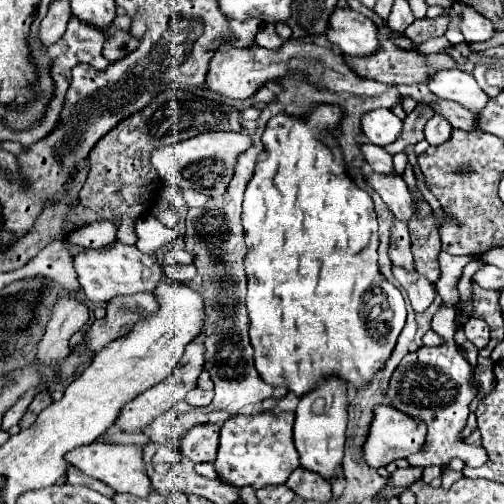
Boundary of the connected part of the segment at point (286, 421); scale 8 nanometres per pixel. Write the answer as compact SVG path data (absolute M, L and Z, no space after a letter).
M257 412L231 416L221 428L215 470L235 486L279 486L299 466L299 452L293 446L293 412Z

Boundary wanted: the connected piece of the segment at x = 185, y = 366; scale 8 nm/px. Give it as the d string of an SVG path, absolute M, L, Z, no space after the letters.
M191 342L191 344L185 348L185 354L183 354L181 362L179 362L177 368L171 372L171 376L165 378L163 382L157 382L155 386L147 388L145 392L141 392L139 396L135 396L131 402L127 402L127 404L121 408L115 424L117 424L123 432L133 432L133 430L141 432L141 430L145 430L157 416L161 416L161 414L165 414L167 410L171 410L179 398L183 400L185 394L195 388L197 376L201 374L201 370L203 370L203 346L201 346L199 342Z

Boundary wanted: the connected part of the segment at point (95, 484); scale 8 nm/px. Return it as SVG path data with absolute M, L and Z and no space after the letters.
M69 466L69 470L67 470L67 484L87 486L87 488L93 488L93 490L101 492L103 496L113 496L113 494L115 494L115 492L113 492L111 488L107 488L103 482L99 482L99 480L95 480L95 478L87 476L87 474L83 474L83 472L77 470L75 466Z

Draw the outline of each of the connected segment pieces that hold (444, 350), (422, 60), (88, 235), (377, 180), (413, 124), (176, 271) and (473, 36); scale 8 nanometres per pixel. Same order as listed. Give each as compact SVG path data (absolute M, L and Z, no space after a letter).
M441 304L439 312L433 316L433 330L445 338L443 346L421 346L417 352L409 352L403 356L401 364L391 376L387 398L389 404L427 424L427 438L425 444L419 448L419 452L411 454L407 462L411 466L427 468L427 466L441 466L447 464L451 458L461 458L467 466L483 466L487 462L487 450L483 446L467 444L461 434L467 426L469 416L469 404L475 398L475 386L473 386L473 366L467 364L463 354L459 352L455 344L455 306Z
M381 40L381 46L371 58L345 58L351 68L357 70L359 76L373 78L377 82L387 82L387 84L419 84L419 82L429 82L439 70L453 70L457 68L457 60L451 54L423 54L415 50L401 50L389 40Z
M101 220L85 228L73 230L69 234L69 242L79 246L105 246L107 242L115 240L115 232L117 232L115 220Z
M367 174L367 182L369 186L373 186L373 190L383 198L383 202L391 208L391 212L395 214L397 220L401 222L409 222L413 218L413 198L409 194L407 184L403 182L403 178L399 174Z
M417 102L415 110L411 114L407 114L407 118L405 118L405 126L403 126L401 136L391 146L385 146L385 150L393 156L393 154L401 152L405 146L417 144L419 140L423 140L423 128L433 114L435 112L427 102Z
M193 264L189 266L165 266L165 274L173 280L173 282L191 282L197 276L197 268Z
M467 10L467 14L463 14L461 32L467 42L485 42L491 38L491 34L495 30L493 30L493 22L489 18L481 16L475 10Z

